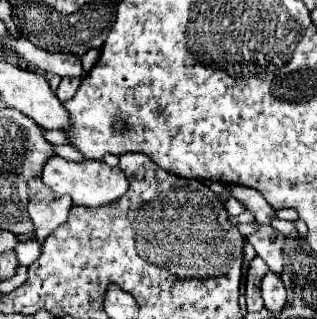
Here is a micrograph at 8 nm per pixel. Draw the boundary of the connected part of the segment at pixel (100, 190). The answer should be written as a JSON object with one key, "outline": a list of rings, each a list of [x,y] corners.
{"outline":[[[59,156],[49,158],[43,166],[43,182],[55,192],[55,196],[69,194],[73,198],[75,206],[87,206],[87,208],[99,208],[105,204],[117,202],[127,190],[129,180],[119,168],[109,168],[103,160],[85,160],[85,162],[69,162]]]}

